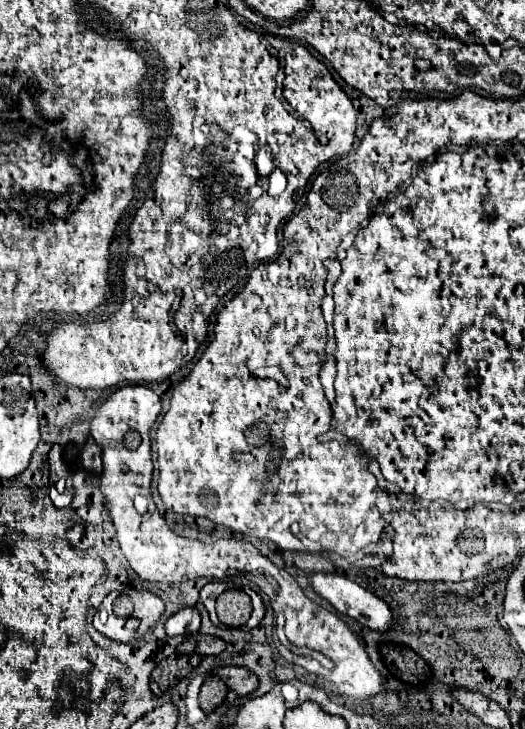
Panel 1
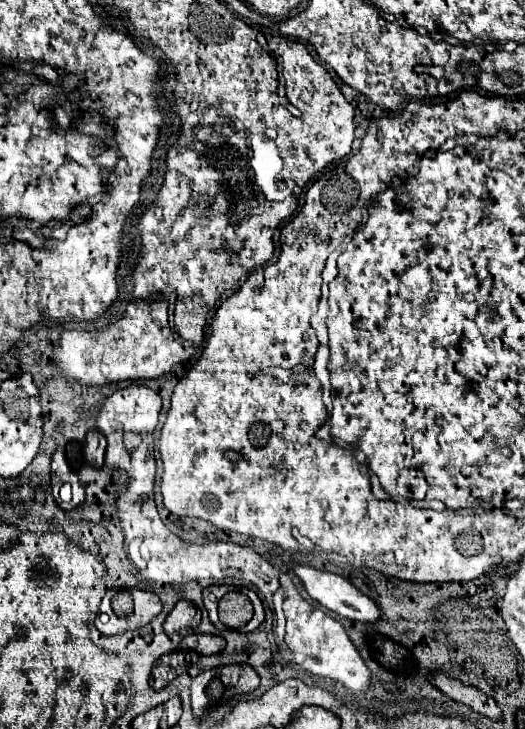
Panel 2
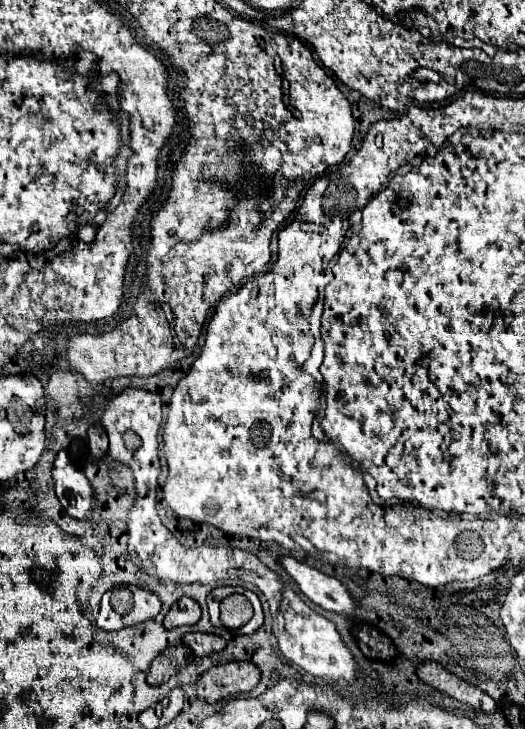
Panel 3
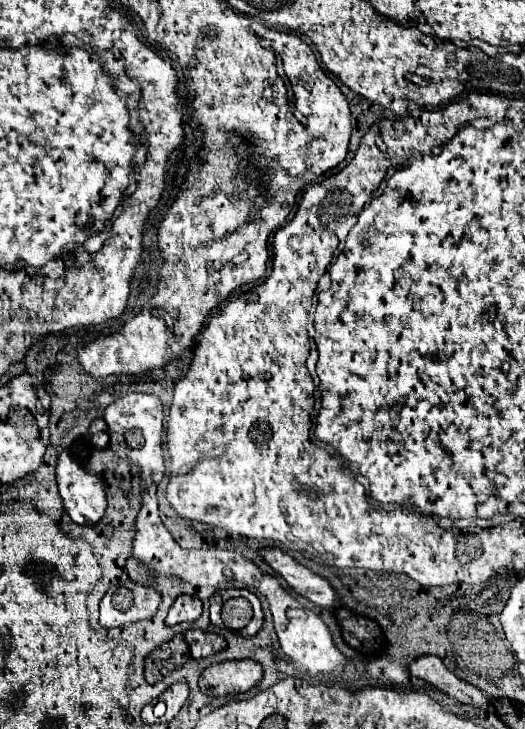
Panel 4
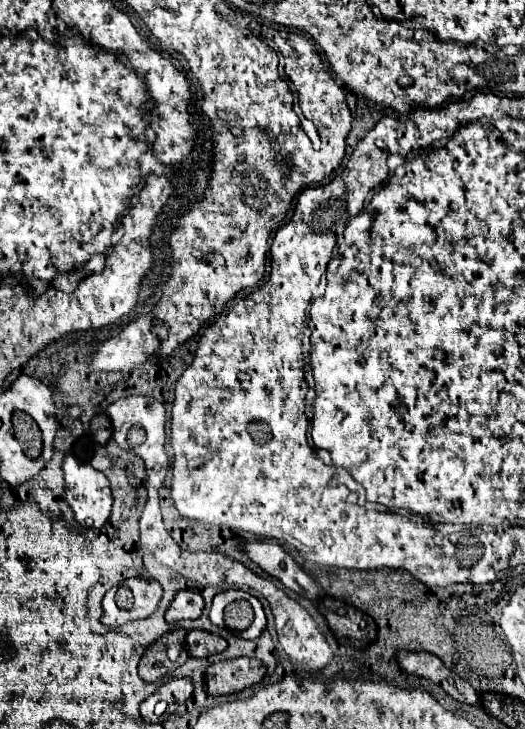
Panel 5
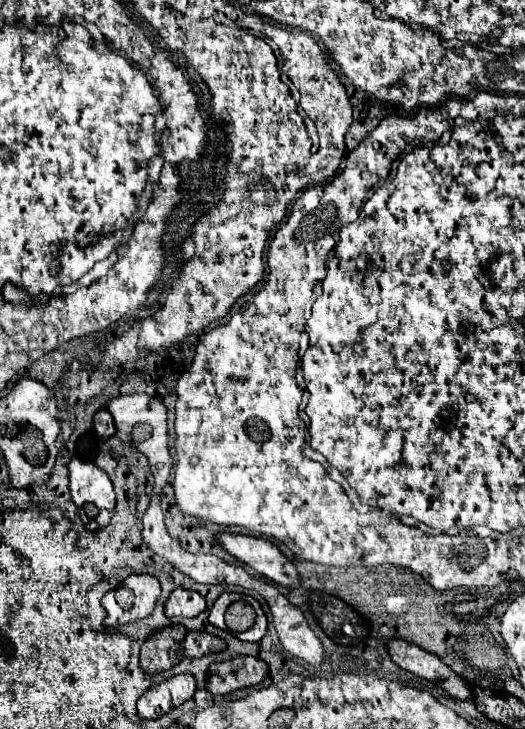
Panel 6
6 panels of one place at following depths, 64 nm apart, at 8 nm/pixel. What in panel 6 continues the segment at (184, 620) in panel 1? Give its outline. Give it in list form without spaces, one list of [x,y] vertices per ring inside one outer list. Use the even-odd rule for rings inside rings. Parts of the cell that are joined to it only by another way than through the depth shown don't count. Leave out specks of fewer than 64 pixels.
[[[176,588],[166,604],[164,604],[164,614],[168,618],[174,618],[174,616],[186,616],[186,618],[194,618],[198,616],[200,612],[206,610],[206,600],[204,596],[200,596],[198,592],[194,590],[184,590],[184,588]]]

